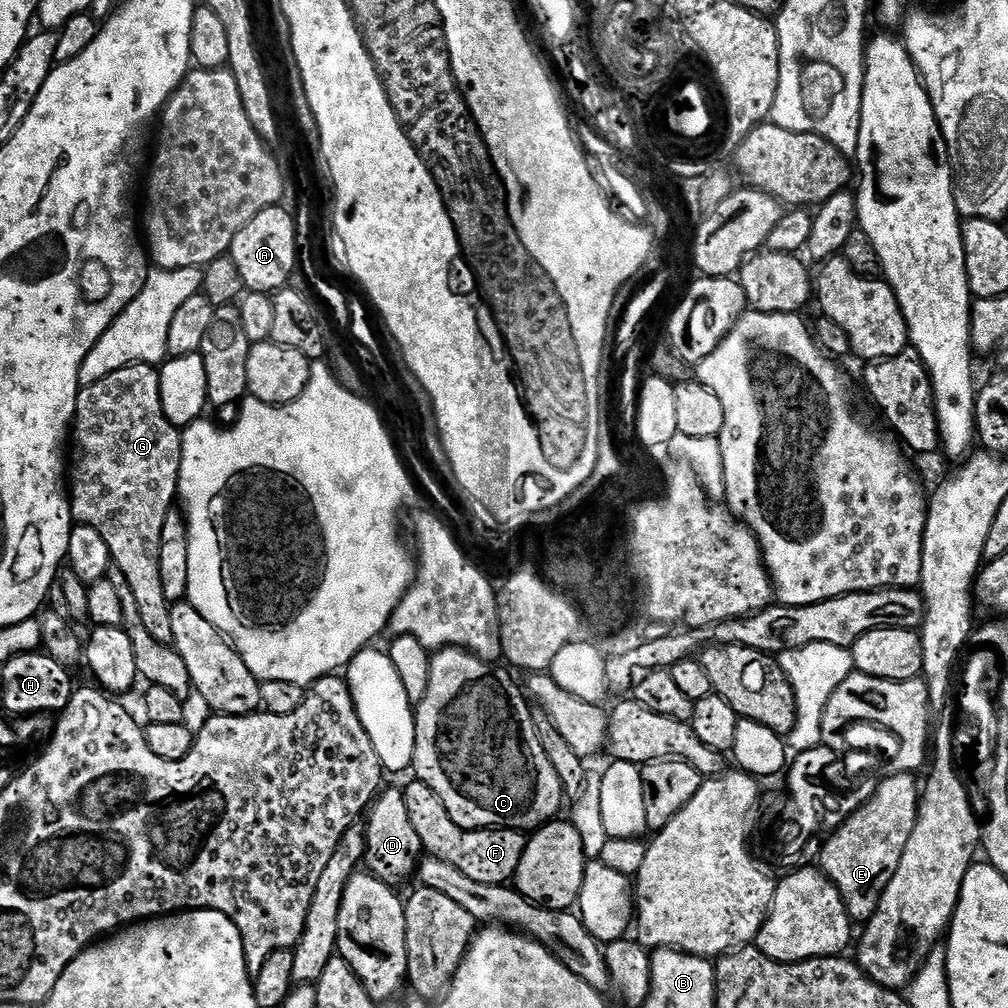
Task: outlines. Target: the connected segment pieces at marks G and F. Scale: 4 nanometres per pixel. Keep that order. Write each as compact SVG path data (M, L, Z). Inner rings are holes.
M131 364L126 366L122 370L114 370L114 374L106 374L106 378L102 378L102 382L94 382L93 384L81 387L78 398L76 399L76 419L74 421L74 440L76 436L76 444L80 447L80 453L76 456L76 469L71 469L70 472L70 503L72 506L72 519L77 525L85 524L90 526L94 530L98 530L98 534L102 534L102 539L106 541L106 546L110 550L112 555L112 563L115 571L120 571L120 576L124 579L122 582L124 588L130 589L131 593L134 594L135 601L138 604L138 611L142 618L142 625L146 626L146 630L157 640L157 642L171 645L172 643L172 631L170 630L170 614L172 609L170 607L170 601L166 598L166 594L162 594L162 577L158 575L158 550L162 550L162 525L166 522L166 514L173 511L174 505L178 500L178 489L180 486L180 467L182 466L182 442L180 441L182 432L181 429L175 428L171 422L166 418L166 414L162 410L162 390L160 389L160 373L153 365L150 364Z
M413 779L412 784L403 785L406 798L406 810L410 813L410 823L418 830L418 838L422 838L422 846L427 855L442 858L442 862L450 862L462 874L474 878L474 882L487 884L508 884L515 877L518 862L522 862L522 854L528 845L528 836L519 828L479 828L466 830L446 814L446 806L430 790L430 786L421 780Z

